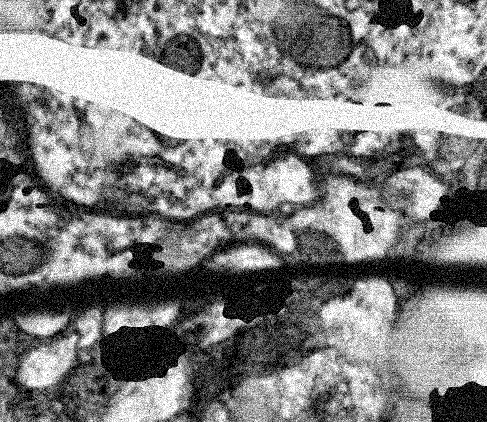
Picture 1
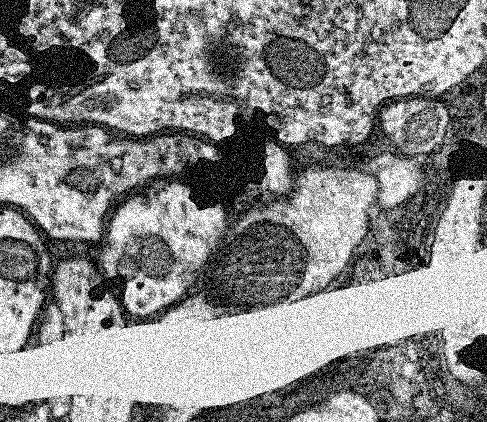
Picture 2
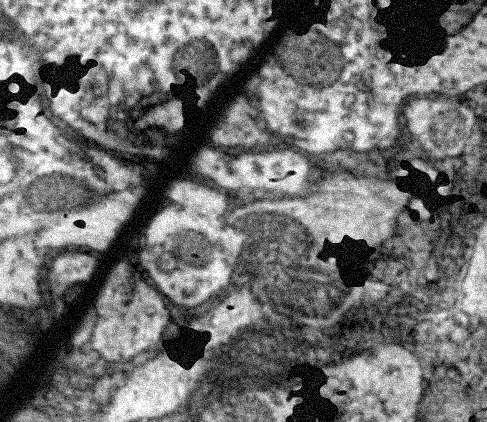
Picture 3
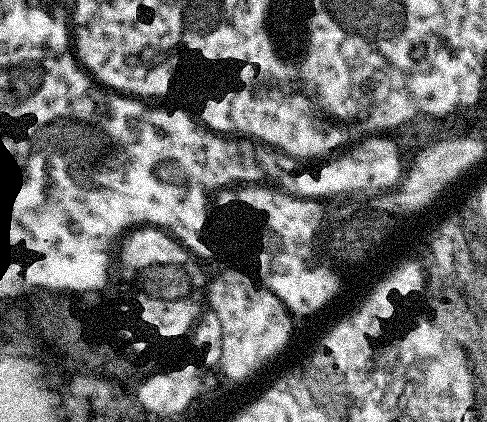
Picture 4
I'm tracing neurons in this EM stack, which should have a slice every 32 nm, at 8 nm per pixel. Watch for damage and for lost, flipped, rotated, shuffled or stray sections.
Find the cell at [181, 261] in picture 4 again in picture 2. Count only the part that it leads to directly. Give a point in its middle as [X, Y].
[7, 223]

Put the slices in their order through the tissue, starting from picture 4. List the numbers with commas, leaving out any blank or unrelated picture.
4, 2, 3, 1

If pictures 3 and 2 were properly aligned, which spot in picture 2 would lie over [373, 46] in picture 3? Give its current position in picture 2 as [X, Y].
[359, 55]

